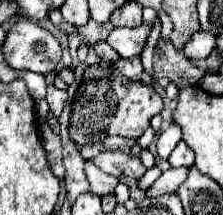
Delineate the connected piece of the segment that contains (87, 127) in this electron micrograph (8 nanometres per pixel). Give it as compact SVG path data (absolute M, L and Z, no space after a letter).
M101 63L89 65L73 97L73 121L69 123L69 137L75 145L101 143L105 137L121 135L137 139L149 127L149 119L163 111L163 99L159 93L143 85L141 81L129 81L113 67L103 67Z

